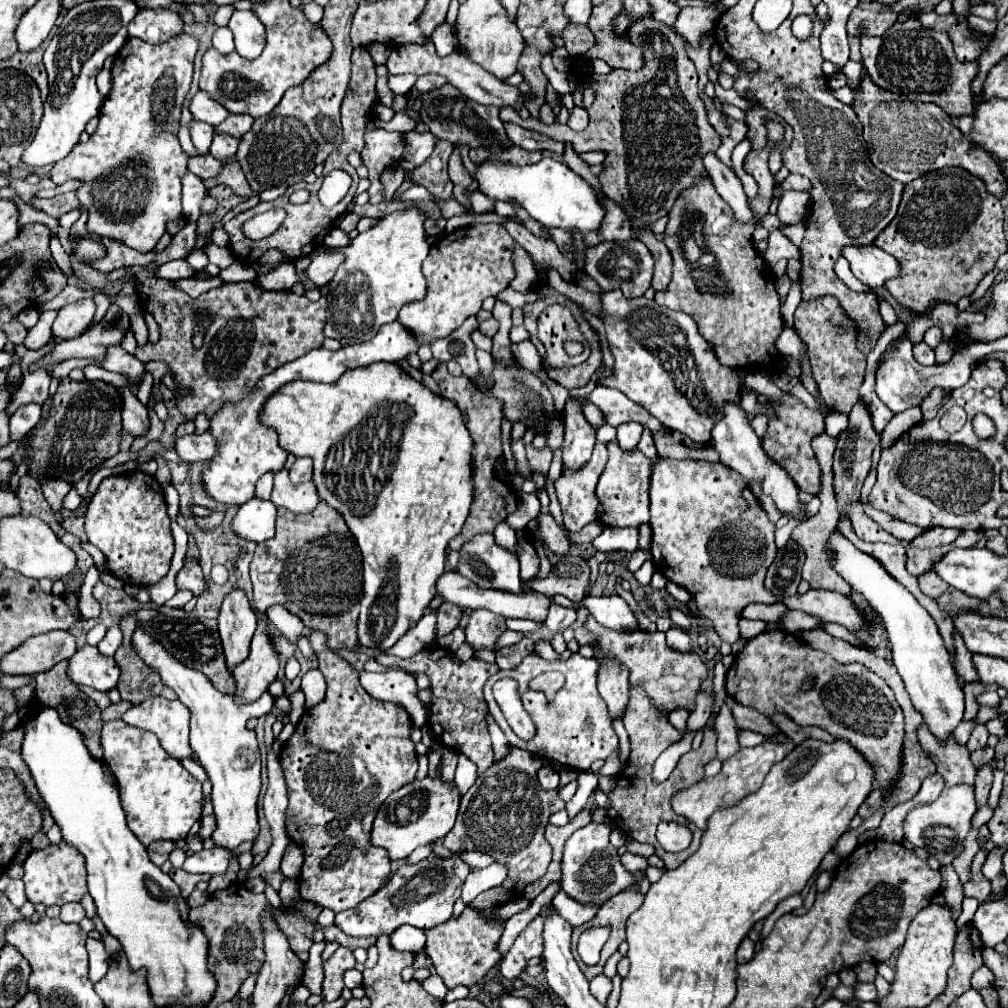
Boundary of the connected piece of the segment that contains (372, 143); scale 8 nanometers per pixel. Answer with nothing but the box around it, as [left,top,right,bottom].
[365,129,405,203]

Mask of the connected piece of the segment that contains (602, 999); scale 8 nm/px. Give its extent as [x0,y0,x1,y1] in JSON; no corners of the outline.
[591,975,611,1005]

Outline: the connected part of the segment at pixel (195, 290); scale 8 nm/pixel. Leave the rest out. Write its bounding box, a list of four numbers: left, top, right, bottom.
[171,277,221,297]

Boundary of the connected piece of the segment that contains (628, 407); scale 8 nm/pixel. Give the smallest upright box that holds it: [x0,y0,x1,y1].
[589,383,665,435]

